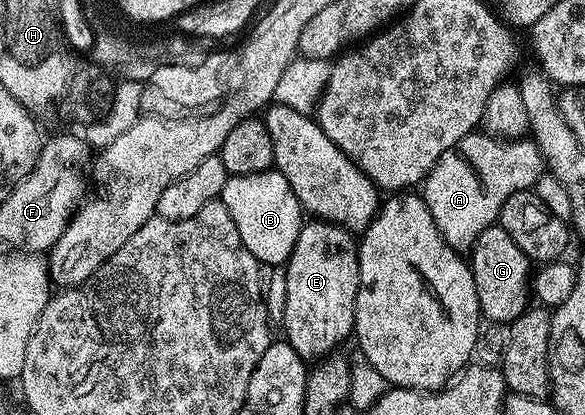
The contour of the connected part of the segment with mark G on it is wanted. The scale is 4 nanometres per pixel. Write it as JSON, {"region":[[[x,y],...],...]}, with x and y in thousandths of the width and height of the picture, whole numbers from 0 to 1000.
{"region":[[[856,545],[827,554],[827,564],[821,564],[821,573],[810,588],[800,634],[803,653],[810,658],[814,708],[829,769],[870,786],[882,766],[897,757],[909,723],[909,629],[875,578],[875,564],[868,564],[868,554]]]}

